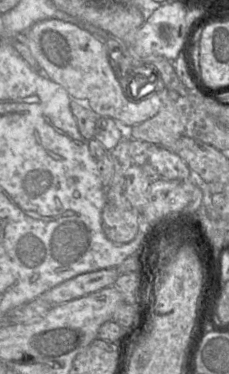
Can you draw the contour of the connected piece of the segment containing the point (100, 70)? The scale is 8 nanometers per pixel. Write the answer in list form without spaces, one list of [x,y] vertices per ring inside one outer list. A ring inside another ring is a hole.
[[[52,18],[33,24],[27,30],[27,37],[31,40],[31,49],[38,63],[39,71],[53,82],[61,85],[72,99],[88,100],[91,110],[97,116],[110,117],[118,123],[134,126],[152,118],[160,110],[161,99],[158,93],[154,93],[155,82],[153,92],[143,99],[135,100],[129,97],[110,65],[106,43],[102,42],[90,32],[75,24]]]

